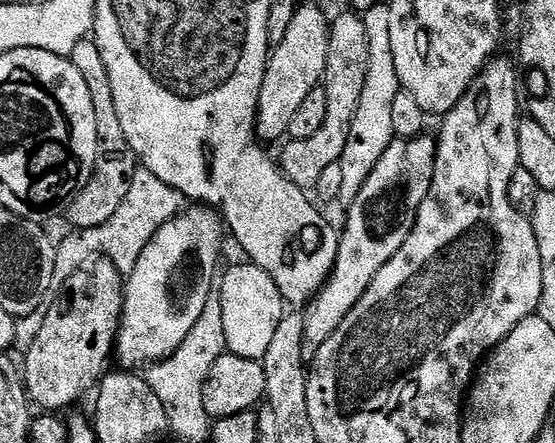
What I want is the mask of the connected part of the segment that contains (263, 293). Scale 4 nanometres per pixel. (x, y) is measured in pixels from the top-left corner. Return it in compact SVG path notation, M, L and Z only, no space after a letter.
M252 264L233 266L226 274L222 273L222 328L226 334L228 353L244 358L264 359L275 328L281 323L281 317L287 312L287 303L281 296L281 290L271 280L263 268Z

